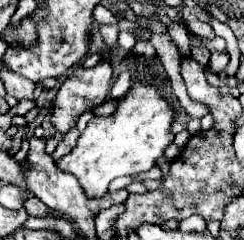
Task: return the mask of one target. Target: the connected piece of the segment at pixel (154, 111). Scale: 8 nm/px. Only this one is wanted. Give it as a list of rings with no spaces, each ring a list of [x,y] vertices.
[[[135,81],[129,91],[117,99],[117,109],[109,117],[93,117],[81,133],[75,149],[59,159],[57,167],[75,175],[87,197],[103,197],[115,177],[149,171],[173,141],[171,123],[175,109],[163,95],[163,87],[151,81]]]

